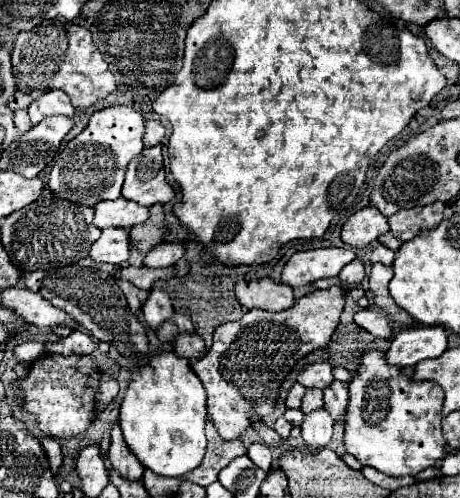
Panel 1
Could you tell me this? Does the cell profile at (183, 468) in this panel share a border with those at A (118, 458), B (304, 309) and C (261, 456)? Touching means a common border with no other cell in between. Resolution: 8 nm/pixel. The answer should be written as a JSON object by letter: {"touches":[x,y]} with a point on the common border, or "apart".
{"A":{"touches":[129,448]},"B":{"touches":[203,387]},"C":"apart"}

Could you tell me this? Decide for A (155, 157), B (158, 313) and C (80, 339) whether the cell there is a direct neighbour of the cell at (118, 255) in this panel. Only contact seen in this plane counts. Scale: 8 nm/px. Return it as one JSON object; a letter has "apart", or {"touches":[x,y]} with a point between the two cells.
{"A":"apart","B":"apart","C":"apart"}

